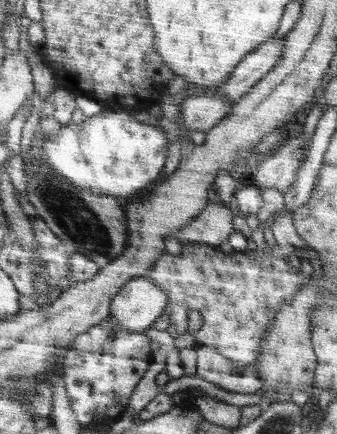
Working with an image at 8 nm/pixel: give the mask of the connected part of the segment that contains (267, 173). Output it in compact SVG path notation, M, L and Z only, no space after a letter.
M294 134L292 139L286 139L286 144L280 145L278 150L266 160L262 161L259 167L254 171L254 185L262 190L275 188L284 194L290 186L294 185L301 163L305 160L304 134Z

